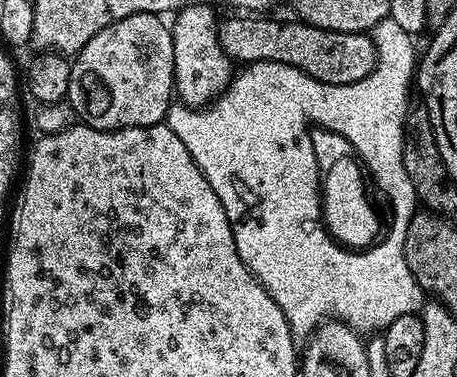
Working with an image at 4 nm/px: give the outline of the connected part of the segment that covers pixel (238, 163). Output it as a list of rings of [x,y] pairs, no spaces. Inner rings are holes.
[[[390,17],[380,20],[374,26],[372,37],[378,59],[376,68],[371,74],[364,76],[364,80],[356,80],[352,84],[328,84],[321,78],[308,76],[297,70],[295,66],[289,66],[283,62],[251,62],[235,73],[230,80],[230,85],[209,106],[195,108],[174,104],[171,105],[164,119],[165,125],[170,126],[172,132],[176,132],[176,136],[180,136],[184,148],[188,148],[194,163],[198,165],[200,172],[204,172],[208,184],[212,184],[212,192],[216,192],[216,196],[220,196],[220,204],[224,204],[224,212],[230,221],[232,236],[236,240],[236,252],[240,256],[240,260],[244,260],[244,264],[250,269],[255,280],[265,288],[268,296],[272,296],[272,300],[276,300],[276,304],[280,304],[280,312],[284,312],[290,325],[290,331],[298,340],[313,334],[327,320],[340,321],[346,326],[351,326],[353,330],[363,336],[374,336],[400,316],[418,314],[424,305],[424,291],[416,284],[416,280],[408,268],[408,260],[404,256],[404,236],[408,236],[408,224],[416,213],[419,201],[418,197],[414,195],[414,185],[404,168],[402,159],[406,116],[412,109],[410,90],[412,94],[412,83],[416,78],[416,67],[420,61],[420,54],[417,49],[414,51],[415,35],[404,32],[404,28],[400,28],[400,24],[396,24],[396,20],[392,20]],[[310,122],[315,122],[315,127],[318,128],[334,126],[334,130],[342,130],[342,134],[346,134],[346,138],[350,138],[350,142],[354,142],[354,150],[362,150],[362,154],[358,158],[366,158],[366,162],[370,162],[370,170],[374,170],[374,178],[378,178],[378,186],[382,186],[382,206],[386,206],[386,218],[390,218],[390,234],[386,234],[386,242],[382,242],[382,246],[378,246],[378,250],[370,250],[370,254],[342,254],[342,250],[334,250],[334,246],[330,246],[330,242],[326,242],[326,234],[322,234],[322,229],[318,226],[318,198],[314,198],[314,173],[320,169],[320,162],[318,163],[318,158],[314,155],[314,142],[310,139]]]

